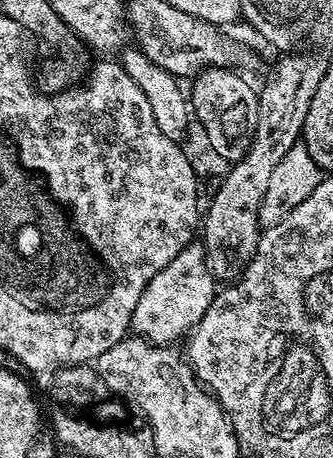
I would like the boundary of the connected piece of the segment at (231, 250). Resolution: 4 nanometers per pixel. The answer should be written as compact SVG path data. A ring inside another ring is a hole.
M257 136L252 137L251 148L247 152L247 156L240 159L229 170L231 170L223 180L218 192L214 196L214 200L208 210L206 220L202 222L202 230L204 226L204 239L202 244L205 253L208 255L208 264L211 268L213 277L222 282L230 282L239 277L242 270L243 260L247 260L254 256L257 246L260 243L262 227L260 220L259 208L266 189L269 188L270 178L274 174L274 169L281 163L286 156L286 152L294 147L292 142L258 142Z

